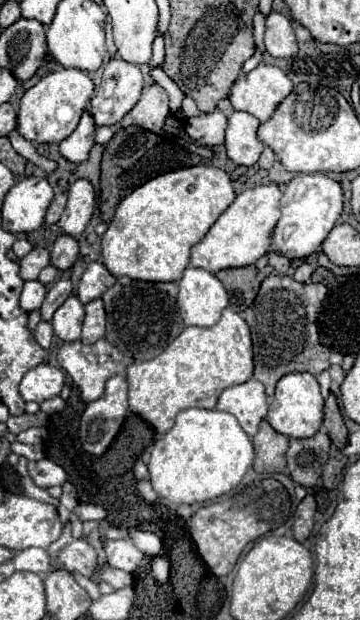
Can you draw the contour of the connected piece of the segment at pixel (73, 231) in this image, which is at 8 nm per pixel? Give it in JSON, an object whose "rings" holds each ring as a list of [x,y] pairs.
{"rings":[[[79,179],[71,185],[69,189],[69,199],[67,199],[67,207],[59,219],[59,229],[65,235],[71,237],[79,237],[85,227],[89,225],[89,219],[93,215],[95,209],[95,191],[93,185],[85,179]]]}

